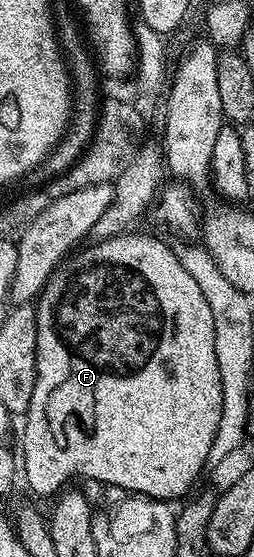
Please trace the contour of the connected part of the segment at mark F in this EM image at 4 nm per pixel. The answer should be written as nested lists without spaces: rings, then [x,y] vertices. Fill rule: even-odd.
[[[133,234],[111,236],[100,243],[84,246],[78,253],[72,254],[55,268],[54,275],[43,286],[43,291],[34,304],[37,313],[37,381],[33,397],[29,401],[29,409],[22,420],[24,423],[21,475],[22,478],[27,478],[27,487],[35,495],[54,496],[70,484],[67,483],[70,479],[80,475],[81,478],[92,479],[95,483],[108,483],[111,487],[120,487],[123,493],[175,501],[178,495],[185,494],[194,485],[199,474],[204,474],[209,447],[216,436],[222,409],[220,370],[217,369],[216,350],[213,345],[212,310],[209,309],[200,286],[189,277],[188,270],[174,255],[170,242],[162,243],[155,235]]]

